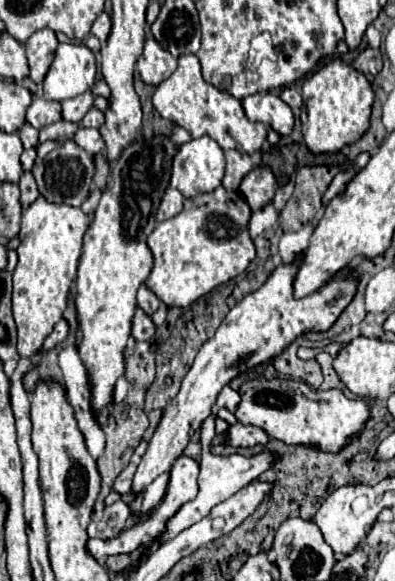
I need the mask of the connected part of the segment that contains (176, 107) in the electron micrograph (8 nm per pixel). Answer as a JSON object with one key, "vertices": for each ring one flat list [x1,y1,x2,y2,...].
{"vertices":[[195,54,179,56,177,70,157,86,157,90,153,94,153,106,157,108,157,112,163,118,185,128,193,138,207,134,223,150,239,150,239,152,251,154,251,152,259,150,267,138,267,128,261,122,251,122,245,116,243,106,237,98,233,98,227,92,217,90,215,86,207,84,201,78,199,58]]}

